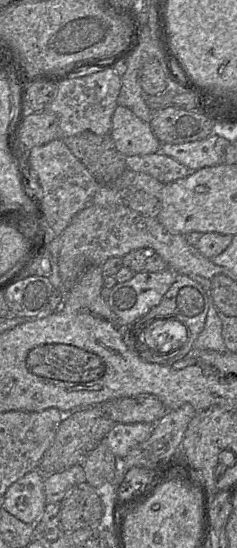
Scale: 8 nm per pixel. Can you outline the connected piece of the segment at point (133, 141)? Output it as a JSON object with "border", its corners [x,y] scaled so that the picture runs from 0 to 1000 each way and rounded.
{"border":[[[498,192],[473,212],[464,248],[523,285],[671,277],[679,261],[633,226],[582,215],[544,197]]]}

